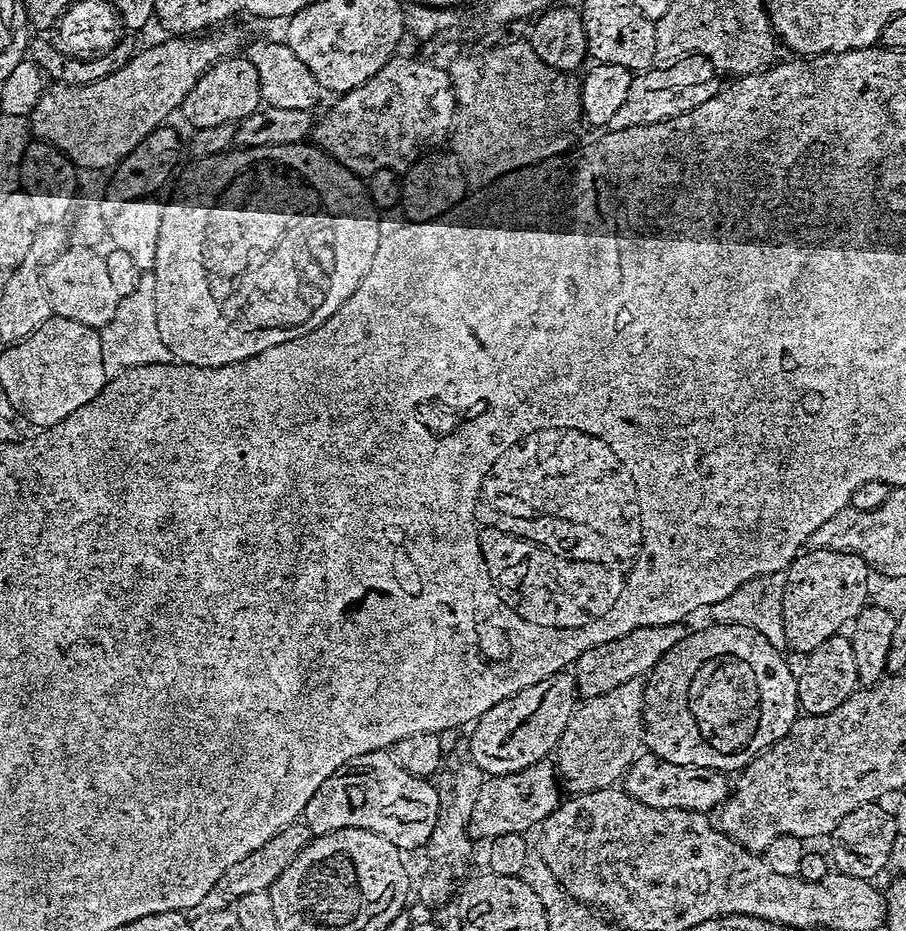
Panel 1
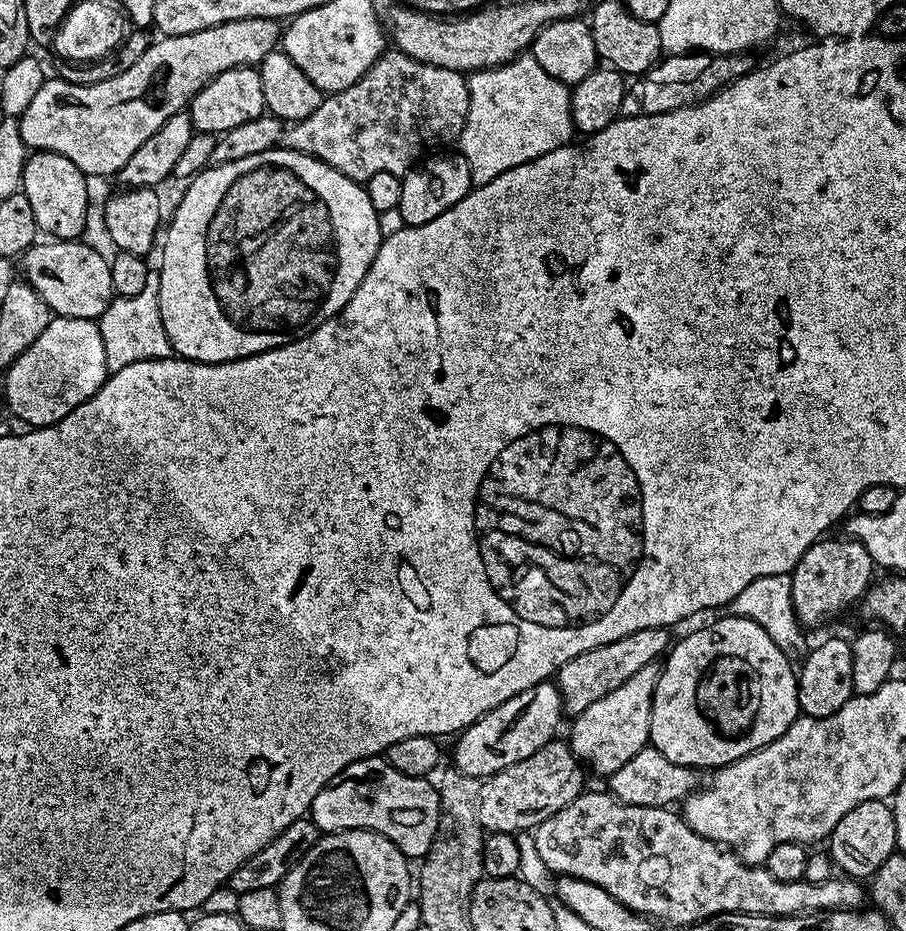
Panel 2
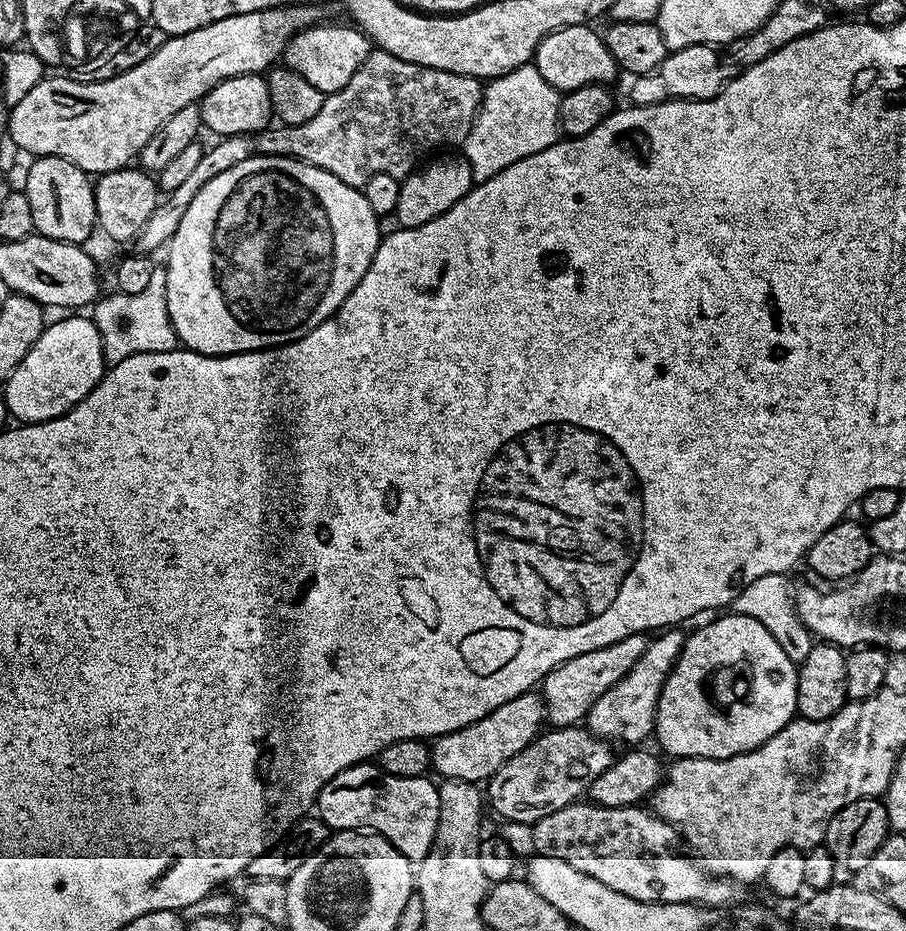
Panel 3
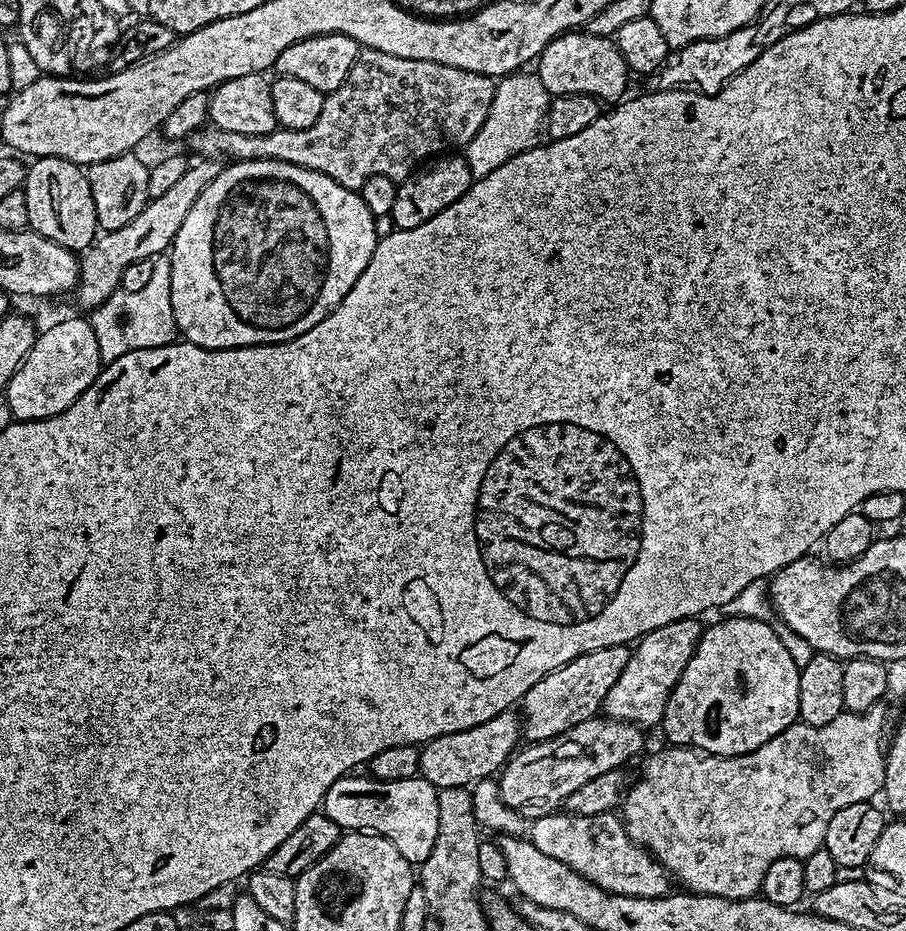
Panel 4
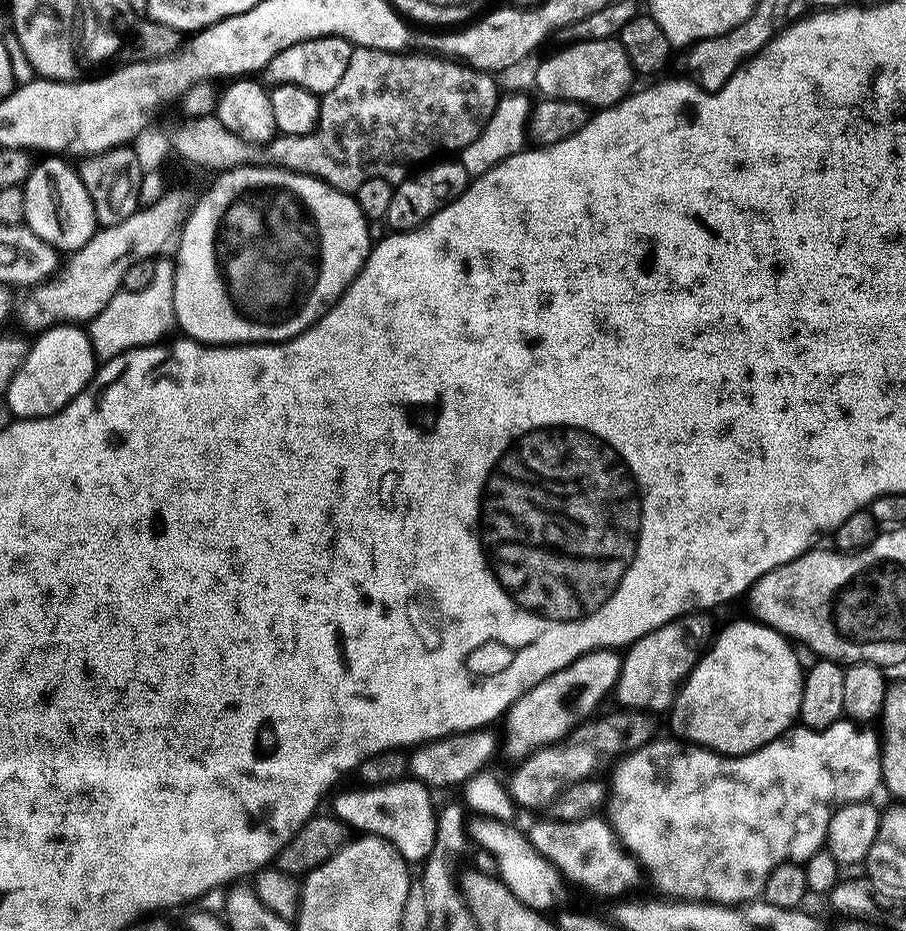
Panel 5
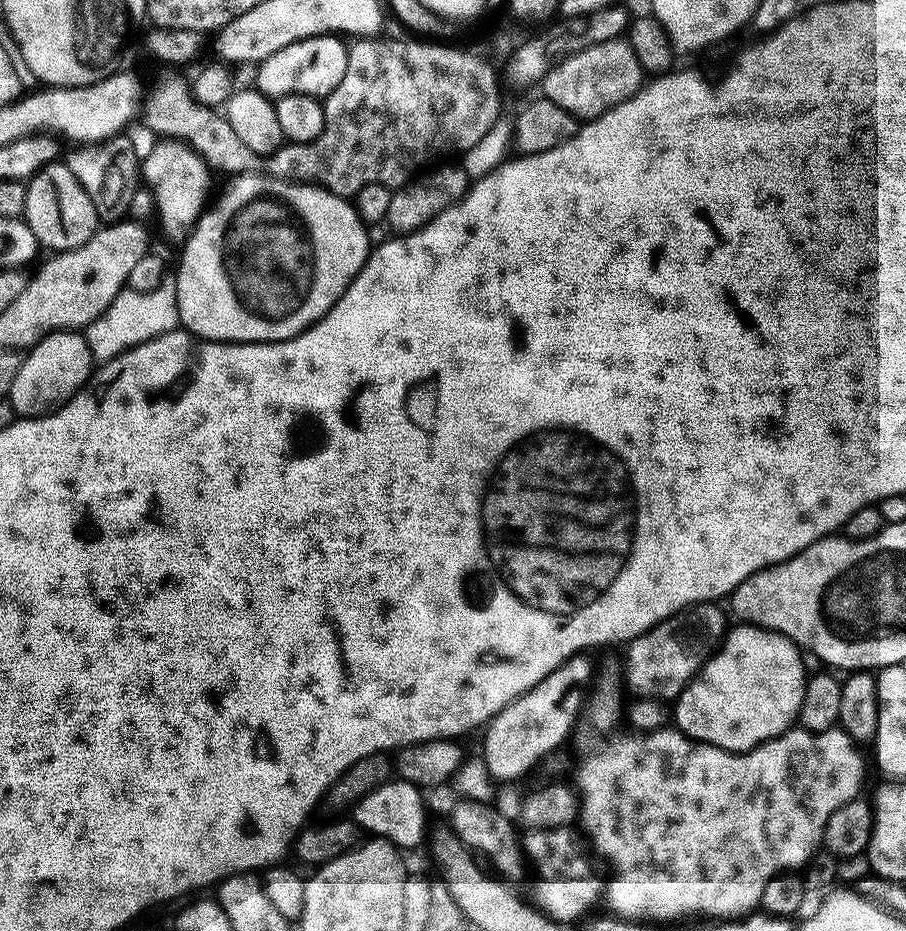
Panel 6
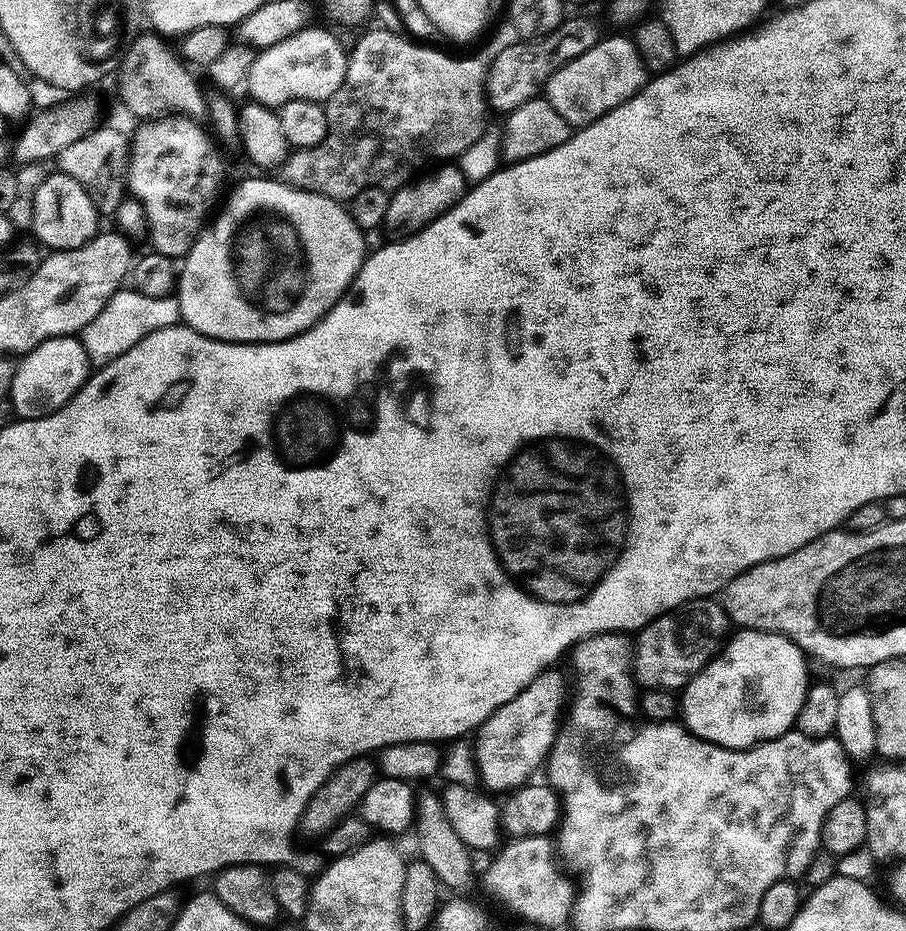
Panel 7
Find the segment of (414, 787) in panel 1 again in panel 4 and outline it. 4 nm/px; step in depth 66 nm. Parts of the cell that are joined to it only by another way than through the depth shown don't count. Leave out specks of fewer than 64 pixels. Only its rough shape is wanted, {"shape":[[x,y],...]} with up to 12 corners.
{"shape":[[417,775],[343,777],[324,815],[386,838],[413,866],[438,838],[438,790]]}

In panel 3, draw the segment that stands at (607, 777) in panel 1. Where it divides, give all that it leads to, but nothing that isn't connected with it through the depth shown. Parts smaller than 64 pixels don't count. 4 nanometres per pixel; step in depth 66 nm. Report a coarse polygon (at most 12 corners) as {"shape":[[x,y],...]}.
{"shape":[[672,626],[588,711],[602,740],[639,745],[684,649]]}

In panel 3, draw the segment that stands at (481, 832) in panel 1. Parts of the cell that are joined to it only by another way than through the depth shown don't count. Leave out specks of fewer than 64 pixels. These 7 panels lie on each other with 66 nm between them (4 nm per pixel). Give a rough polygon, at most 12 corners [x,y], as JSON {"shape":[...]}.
{"shape":[[587,727],[552,728],[486,781],[501,821],[577,803],[614,759]]}

